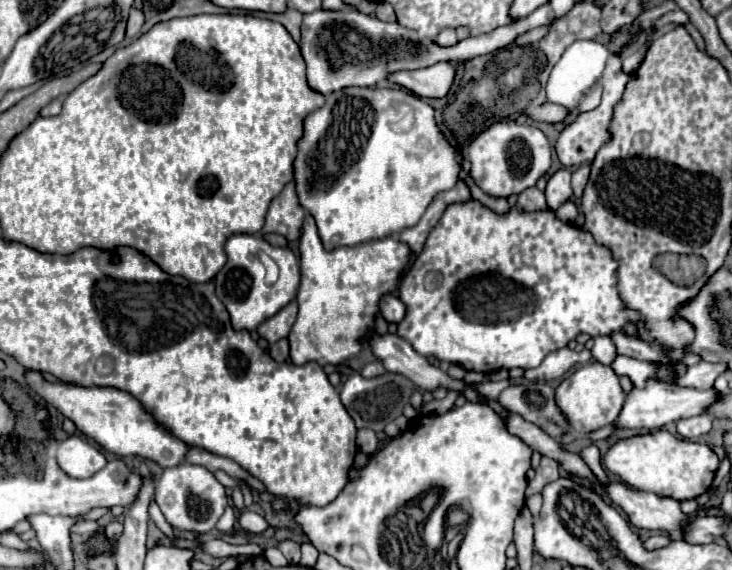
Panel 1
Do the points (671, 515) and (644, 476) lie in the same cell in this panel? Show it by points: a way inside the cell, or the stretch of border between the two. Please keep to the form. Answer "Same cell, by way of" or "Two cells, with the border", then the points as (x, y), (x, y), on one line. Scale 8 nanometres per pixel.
Two cells, with the border (615, 479), (628, 484), (631, 488), (635, 488), (635, 490), (652, 492), (654, 495), (677, 500), (680, 503)

